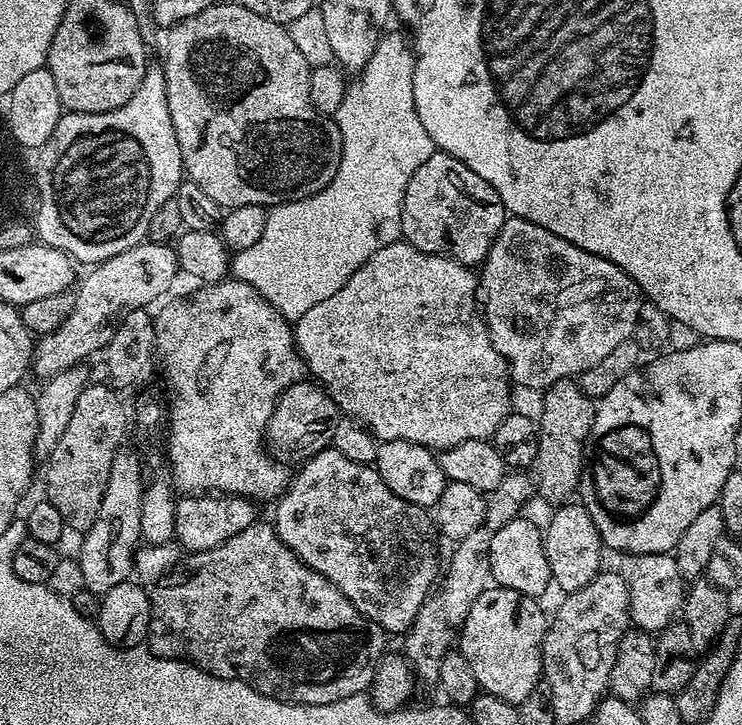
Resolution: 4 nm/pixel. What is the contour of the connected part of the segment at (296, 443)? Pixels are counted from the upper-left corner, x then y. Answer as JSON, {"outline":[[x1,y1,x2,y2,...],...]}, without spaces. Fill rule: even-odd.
{"outline":[[301,378,296,383,291,384,287,390,276,400,274,406,274,414,268,423,268,429,264,431,264,439,266,441,267,455,274,460,281,462,303,462,309,456,318,454,323,448,329,447,332,443,331,430,336,425,336,421,342,415,342,409,339,404,334,402,334,398,330,393,324,391,319,383,313,382,311,379]]}

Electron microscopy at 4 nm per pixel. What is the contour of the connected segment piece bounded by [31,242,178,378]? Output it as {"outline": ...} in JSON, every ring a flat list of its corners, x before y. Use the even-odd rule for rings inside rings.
{"outline":[[141,242,122,254,114,254,114,258,106,258,89,272,92,273,84,281,81,279,75,289,70,318,58,331,35,341,31,367,41,378,83,365,87,356,95,352,97,355,114,338,114,330,118,330,126,314,152,306,178,277,176,249,171,243]]}

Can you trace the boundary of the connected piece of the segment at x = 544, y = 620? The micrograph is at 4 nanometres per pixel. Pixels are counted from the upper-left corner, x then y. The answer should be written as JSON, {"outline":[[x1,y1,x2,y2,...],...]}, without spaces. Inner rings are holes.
{"outline":[[490,587,470,606,470,614,466,614,464,627,458,633,458,651,470,662,470,670,474,670,481,689,517,706,542,680,544,633,548,631,550,620,536,604,539,603,533,597,518,594,518,590]]}

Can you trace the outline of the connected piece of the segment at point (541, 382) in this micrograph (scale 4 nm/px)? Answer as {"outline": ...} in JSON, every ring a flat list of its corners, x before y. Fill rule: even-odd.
{"outline":[[509,215,505,219,498,238,494,240,494,246,490,248,490,254,479,269,478,292,482,297,482,315,484,323,488,325,492,345,494,350,498,350,500,357,508,363,509,377,515,383,517,380,524,388,537,388,537,390,548,388,559,380,579,377,581,372,590,370,590,366,598,366,598,362,602,362,602,358,606,358,606,354,610,354,610,350,615,350,622,342,633,339,642,303,642,293,636,283,622,269,614,266,614,262,610,262,606,258,598,258,594,254,566,242,566,238,558,238,558,234,550,234,550,230,546,230,526,218,514,215]]}

